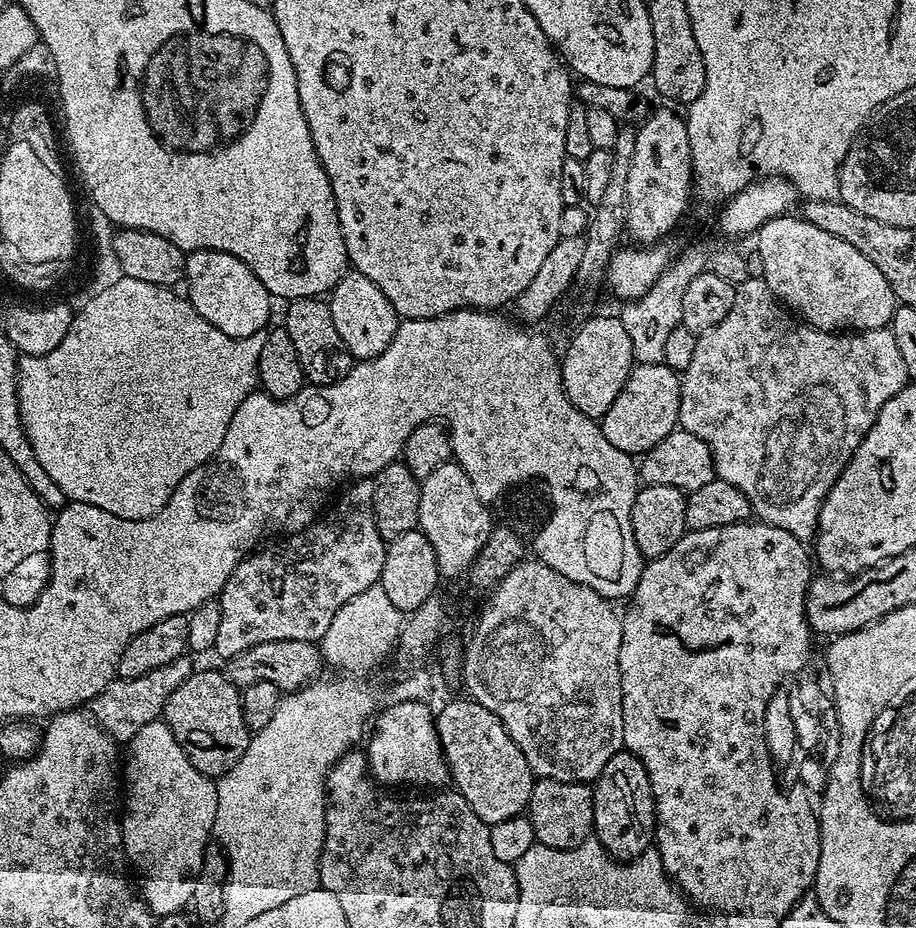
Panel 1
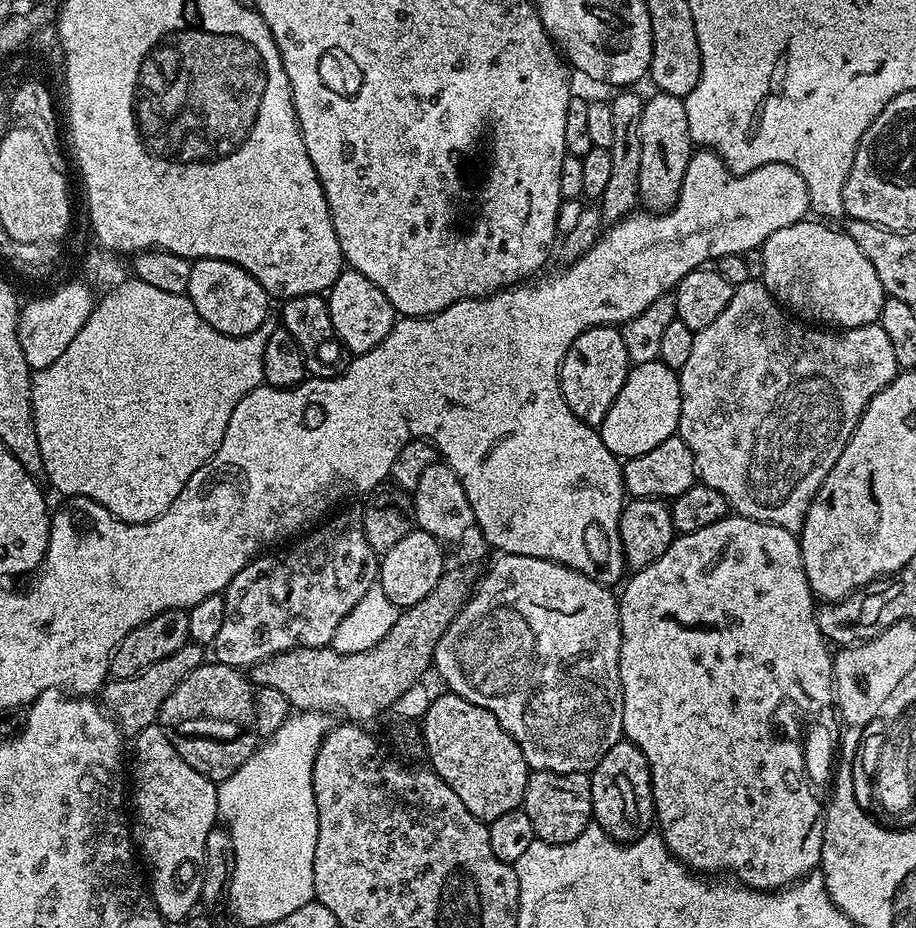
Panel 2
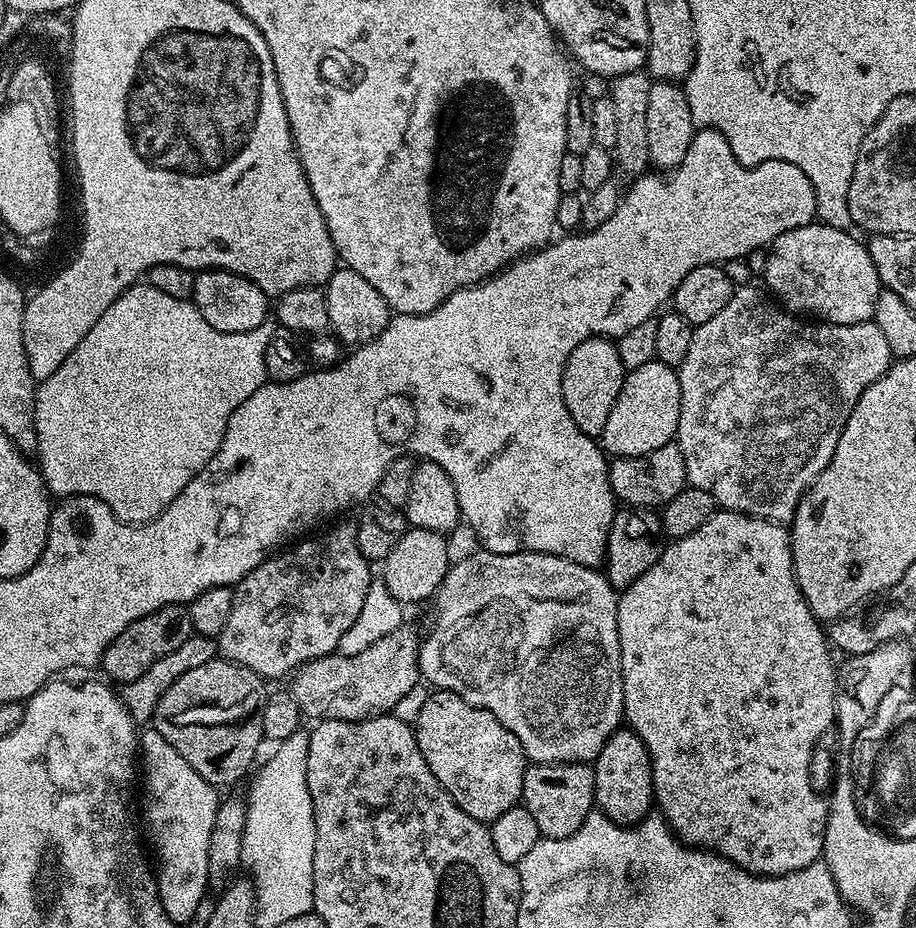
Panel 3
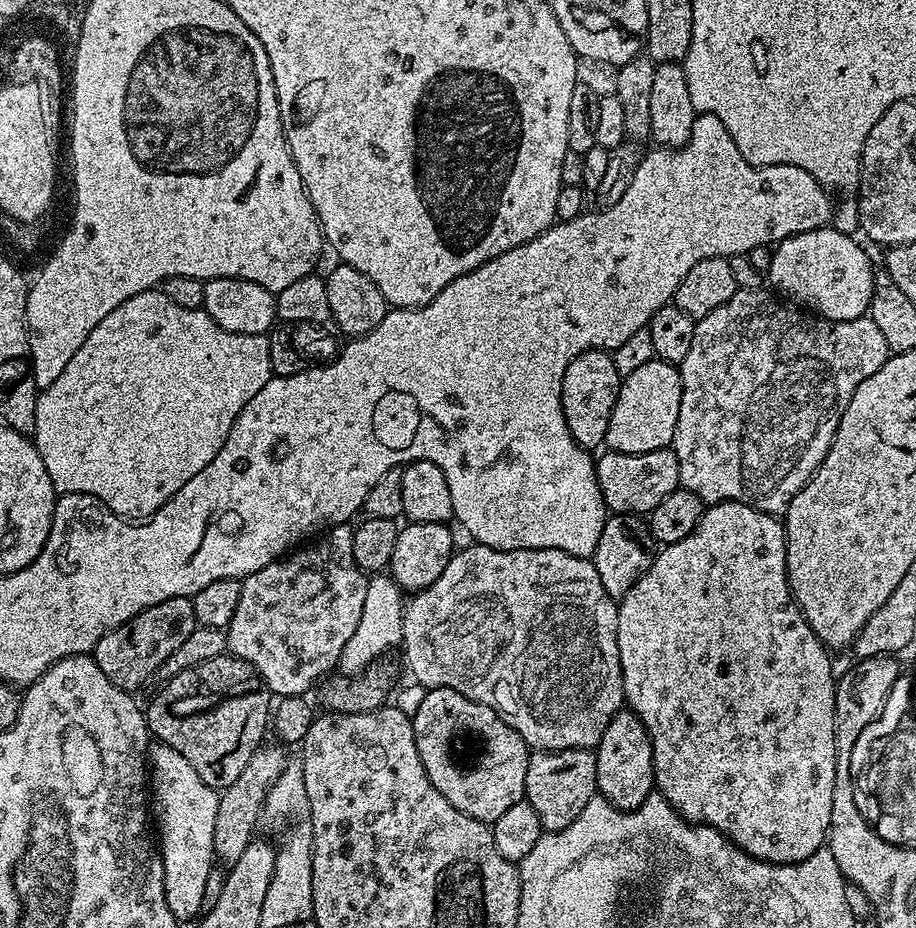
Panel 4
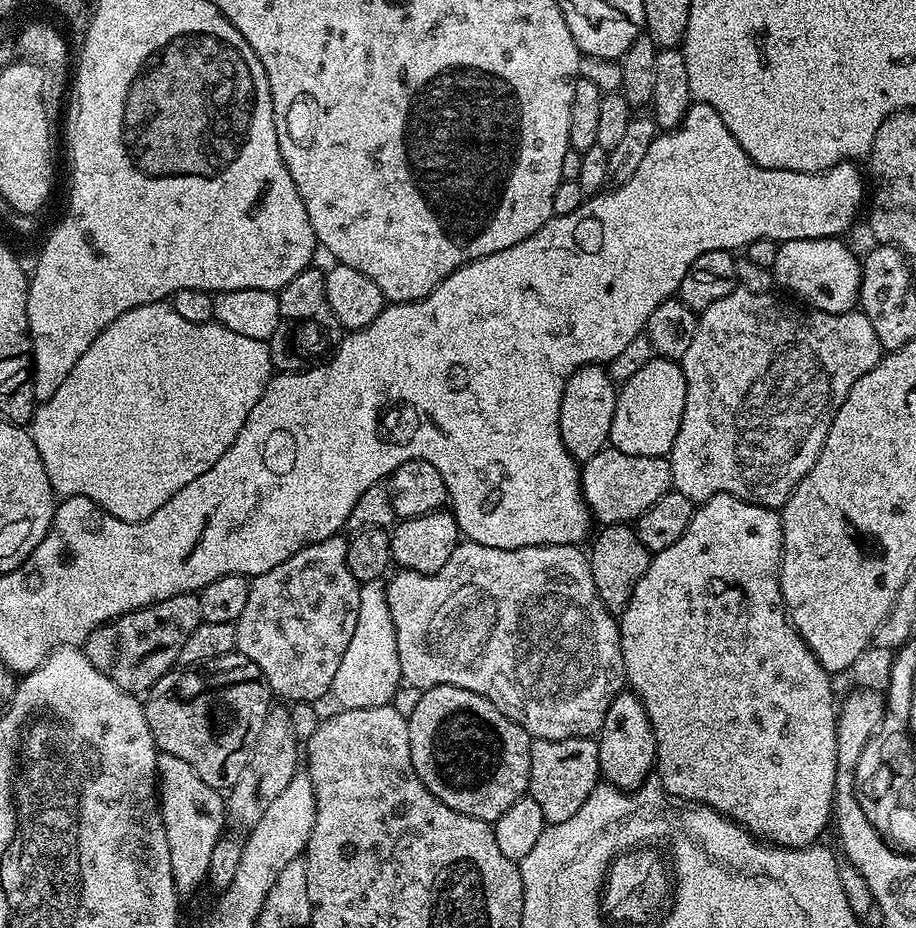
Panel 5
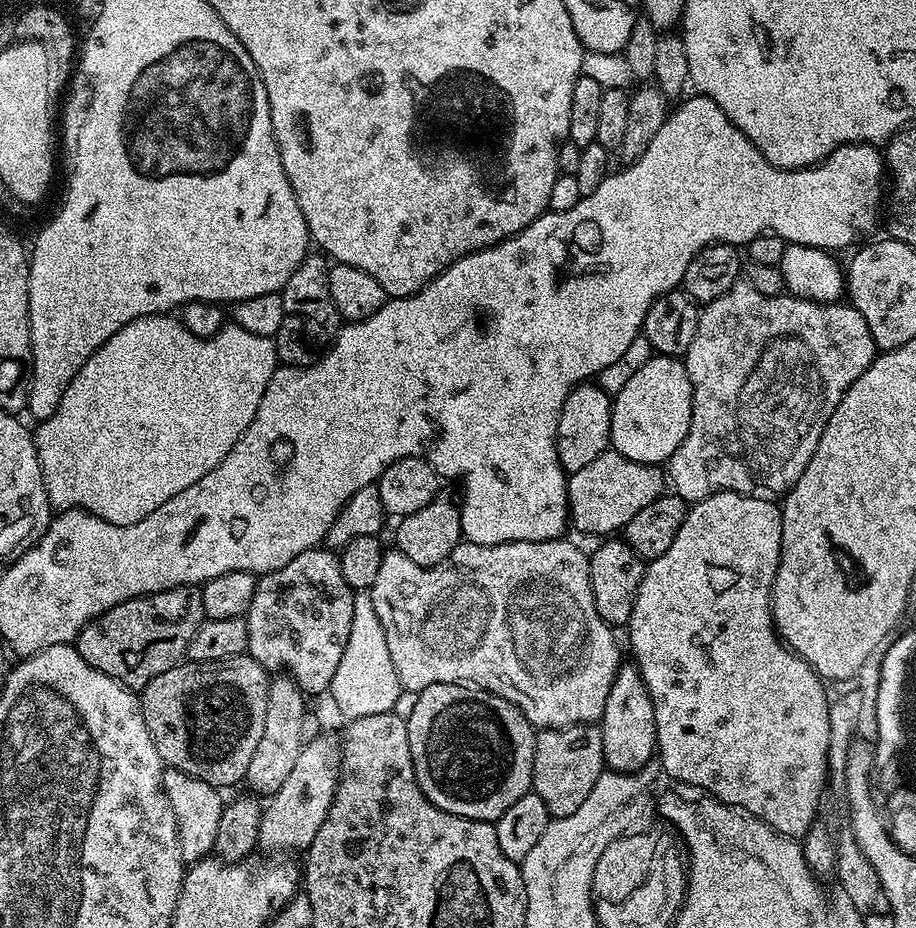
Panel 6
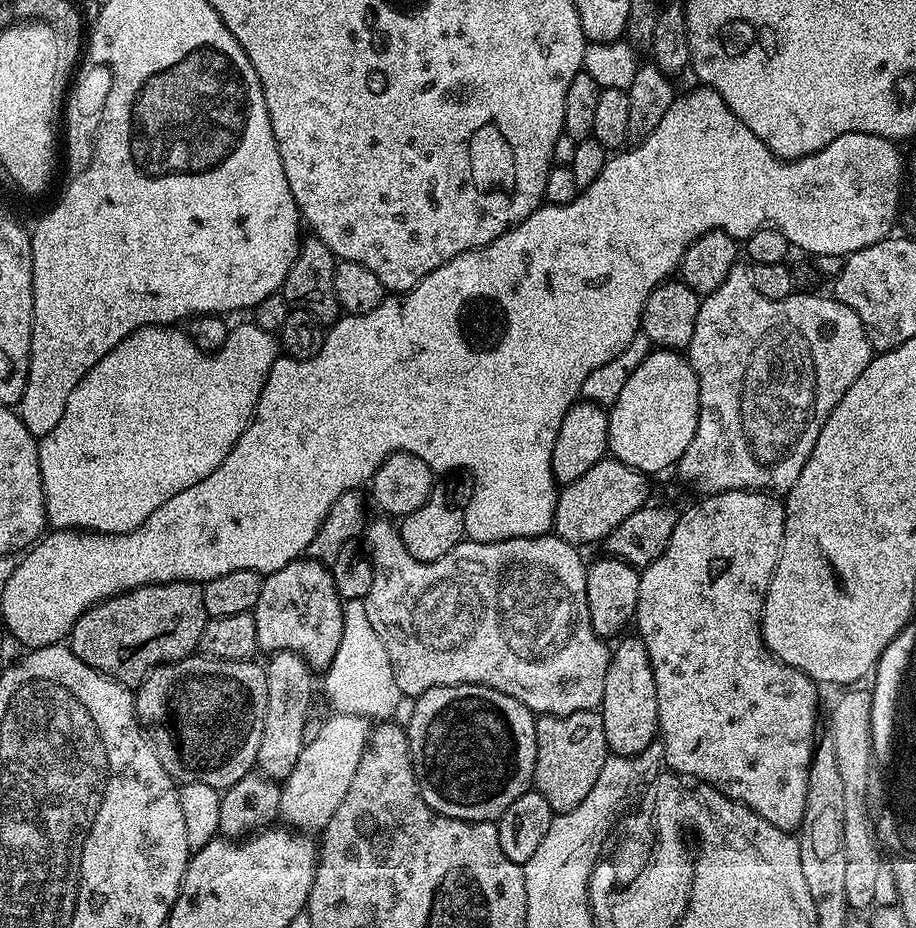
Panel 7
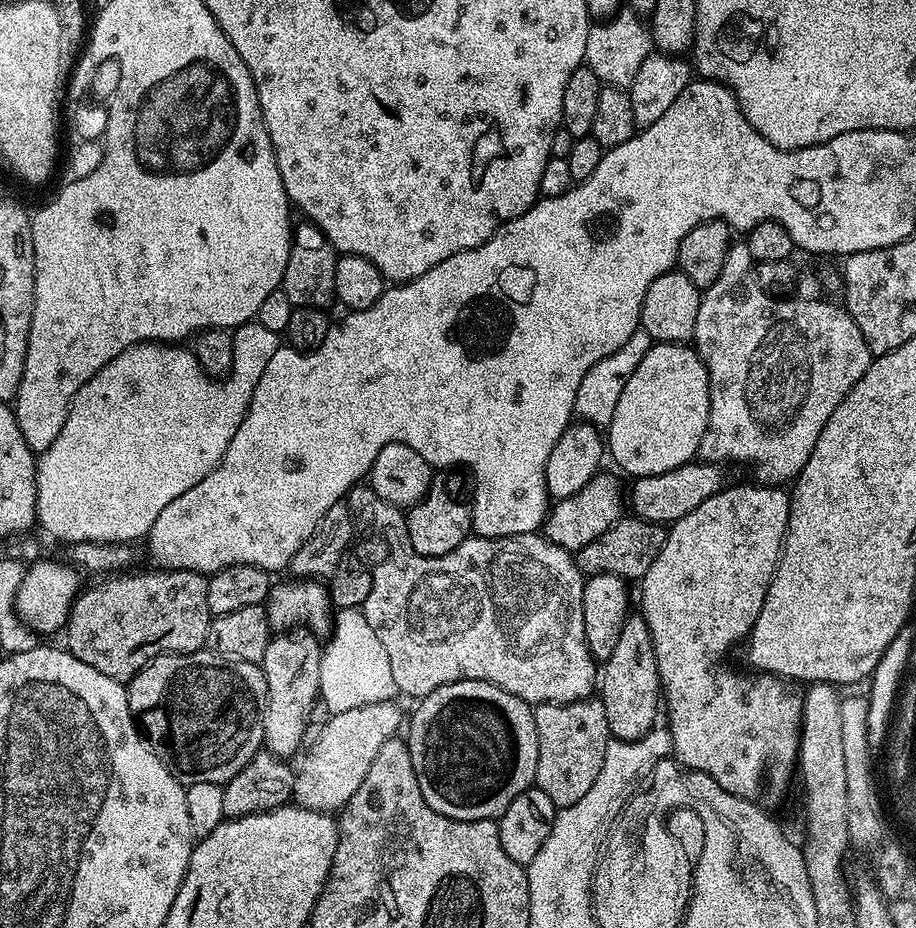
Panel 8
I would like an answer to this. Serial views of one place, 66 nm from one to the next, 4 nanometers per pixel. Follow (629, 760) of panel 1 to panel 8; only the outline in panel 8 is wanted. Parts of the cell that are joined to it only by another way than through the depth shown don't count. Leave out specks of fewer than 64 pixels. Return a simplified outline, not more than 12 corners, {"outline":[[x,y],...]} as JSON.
{"outline":[[643,616],[603,661],[598,699],[617,740],[657,727],[662,689]]}

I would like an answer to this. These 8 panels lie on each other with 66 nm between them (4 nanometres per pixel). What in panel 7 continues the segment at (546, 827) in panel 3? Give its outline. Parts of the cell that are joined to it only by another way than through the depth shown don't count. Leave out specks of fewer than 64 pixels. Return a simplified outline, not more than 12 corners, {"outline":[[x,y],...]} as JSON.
{"outline":[[599,711],[540,716],[535,791],[574,810],[609,758]]}

